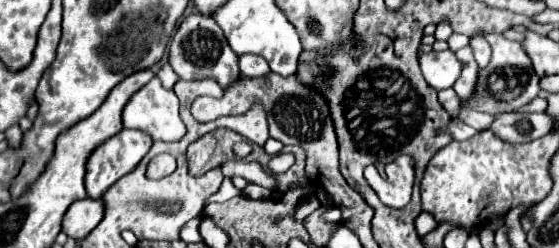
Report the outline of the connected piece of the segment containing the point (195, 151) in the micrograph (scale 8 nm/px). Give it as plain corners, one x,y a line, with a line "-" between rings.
215,130
211,134
205,134
197,142
193,142
187,148
187,164
191,176
201,176
209,172
211,168
221,166
223,162
233,160
231,146
241,140
239,134
231,130

